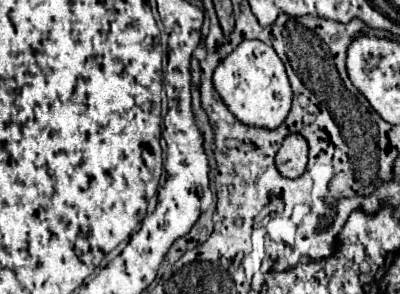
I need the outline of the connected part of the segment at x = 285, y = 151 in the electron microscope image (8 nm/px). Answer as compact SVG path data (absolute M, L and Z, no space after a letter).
M290 134L276 154L278 172L284 178L298 178L304 174L308 162L308 144L302 136Z

